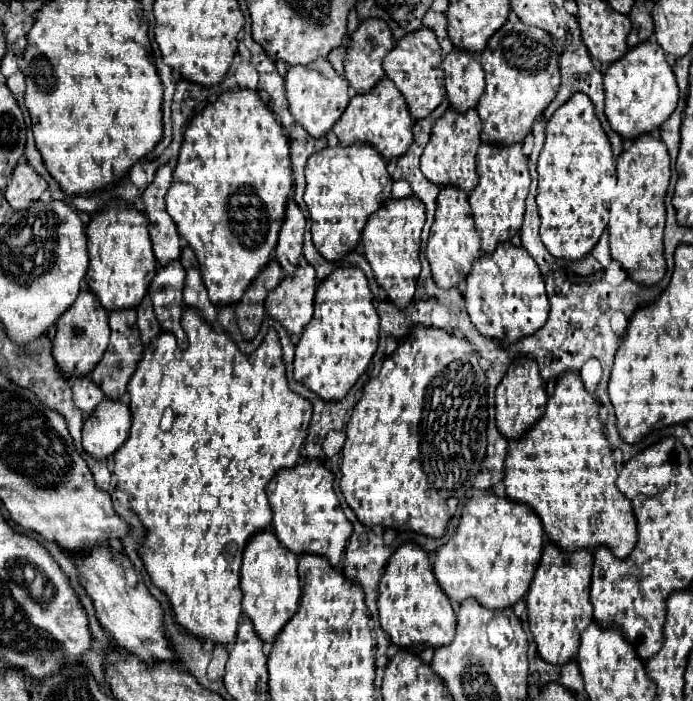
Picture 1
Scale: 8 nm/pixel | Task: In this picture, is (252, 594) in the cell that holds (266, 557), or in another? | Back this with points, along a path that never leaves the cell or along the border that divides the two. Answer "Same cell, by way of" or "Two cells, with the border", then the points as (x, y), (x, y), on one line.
Same cell, by way of (247, 579)

